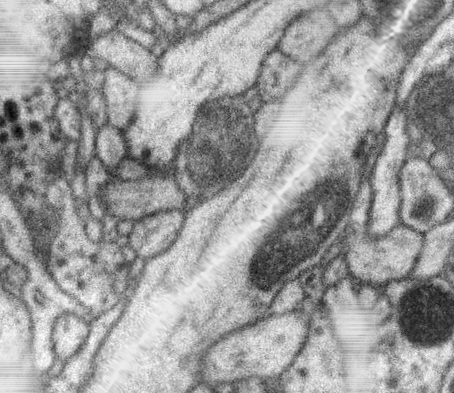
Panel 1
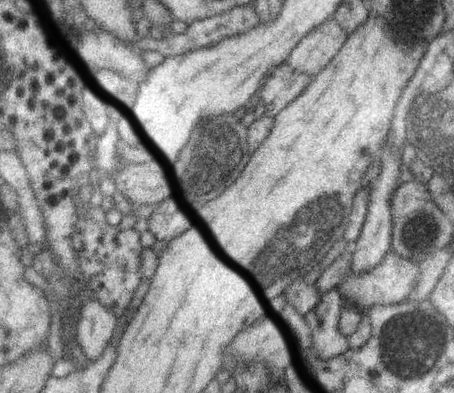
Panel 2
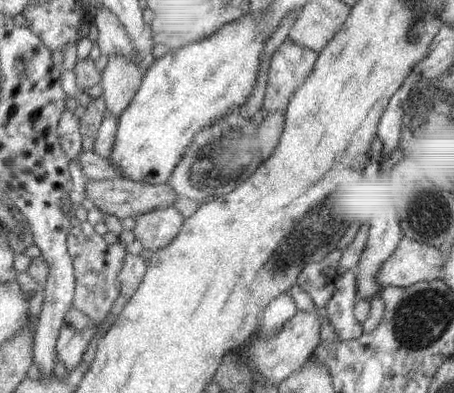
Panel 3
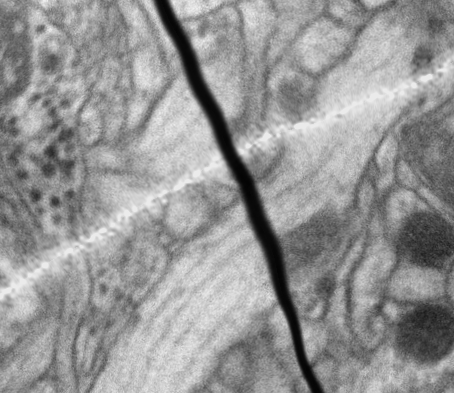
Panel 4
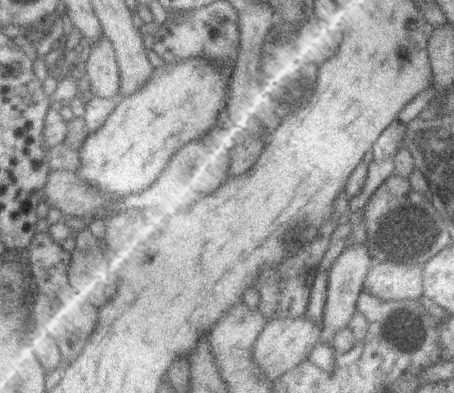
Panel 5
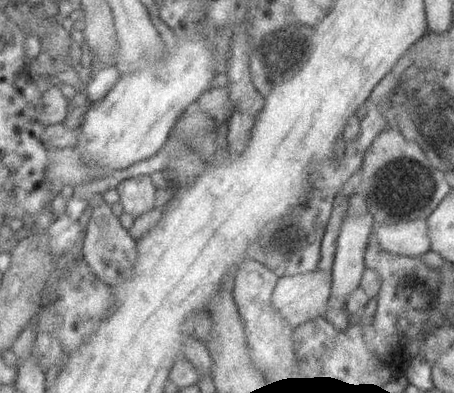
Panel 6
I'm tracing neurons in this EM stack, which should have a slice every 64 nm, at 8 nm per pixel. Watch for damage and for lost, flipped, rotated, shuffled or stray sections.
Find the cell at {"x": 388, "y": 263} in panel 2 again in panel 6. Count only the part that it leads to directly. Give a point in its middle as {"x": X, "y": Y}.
{"x": 411, "y": 240}

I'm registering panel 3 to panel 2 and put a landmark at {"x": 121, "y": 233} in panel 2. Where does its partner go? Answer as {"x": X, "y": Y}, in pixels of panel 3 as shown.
{"x": 109, "y": 242}

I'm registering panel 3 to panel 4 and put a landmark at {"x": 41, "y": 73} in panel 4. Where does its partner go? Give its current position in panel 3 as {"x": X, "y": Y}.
{"x": 16, "y": 83}

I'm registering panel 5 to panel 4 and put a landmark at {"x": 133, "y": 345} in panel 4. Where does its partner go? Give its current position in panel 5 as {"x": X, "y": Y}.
{"x": 99, "y": 345}

